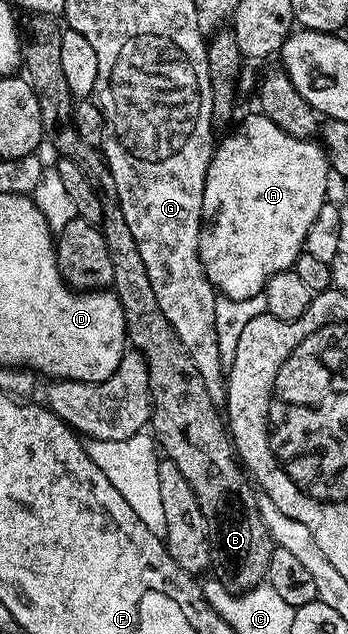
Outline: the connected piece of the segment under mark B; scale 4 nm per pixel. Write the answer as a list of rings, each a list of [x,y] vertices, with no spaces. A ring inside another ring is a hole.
[[[33,16],[23,26],[23,74],[29,87],[39,100],[39,120],[41,133],[47,136],[60,157],[79,164],[83,176],[91,184],[91,189],[99,196],[99,208],[103,208],[100,228],[103,240],[107,240],[107,252],[111,252],[111,272],[113,273],[112,293],[117,295],[125,313],[125,333],[132,349],[145,358],[149,369],[149,391],[153,401],[151,434],[156,439],[160,453],[168,461],[177,465],[179,472],[191,484],[195,498],[199,500],[199,512],[209,525],[209,557],[218,582],[232,594],[243,594],[265,582],[267,564],[275,549],[271,532],[263,524],[257,507],[258,491],[247,477],[235,457],[235,449],[226,423],[217,415],[218,403],[211,400],[195,360],[183,348],[173,325],[163,316],[159,308],[159,296],[147,280],[147,268],[139,256],[135,236],[123,216],[123,204],[119,200],[119,188],[115,188],[115,176],[105,163],[105,155],[94,143],[83,140],[73,127],[73,103],[71,88],[63,76],[63,63],[59,52],[62,27],[56,26],[49,16]]]

